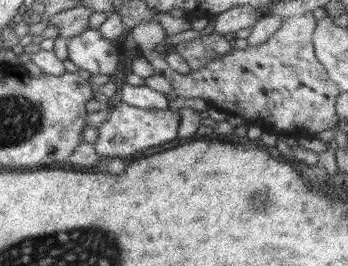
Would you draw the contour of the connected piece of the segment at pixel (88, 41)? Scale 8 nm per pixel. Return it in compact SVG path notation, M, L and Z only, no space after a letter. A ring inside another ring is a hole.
M86 28L68 42L69 59L79 69L88 70L91 74L104 74L112 79L119 80L120 70L118 64L121 58L121 47L117 42L106 39L97 29Z

